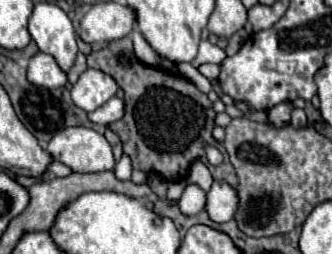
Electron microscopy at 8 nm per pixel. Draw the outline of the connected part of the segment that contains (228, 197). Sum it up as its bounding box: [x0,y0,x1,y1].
[205,182,237,224]

